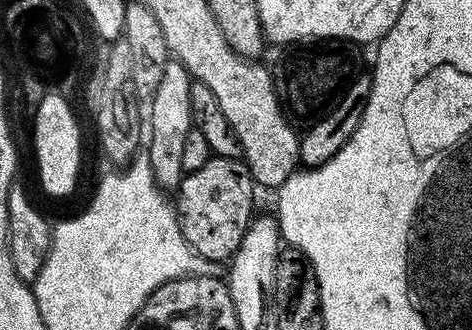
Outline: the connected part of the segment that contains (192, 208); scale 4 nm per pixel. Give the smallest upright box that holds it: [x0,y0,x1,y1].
[173,155,257,263]

